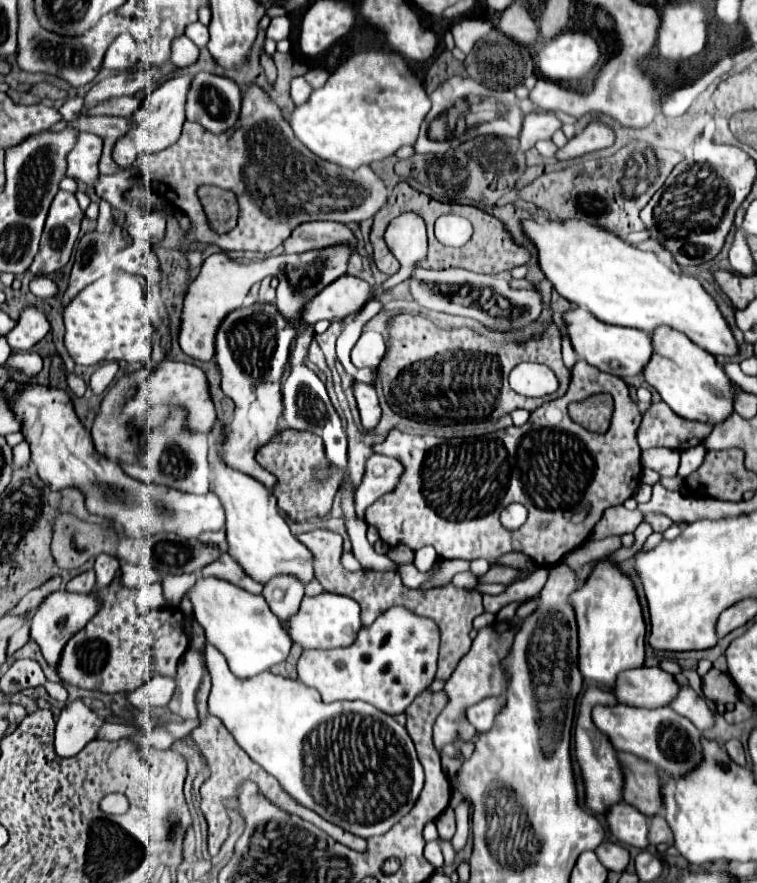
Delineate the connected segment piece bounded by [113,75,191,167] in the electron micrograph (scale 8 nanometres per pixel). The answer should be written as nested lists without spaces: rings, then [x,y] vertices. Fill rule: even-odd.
[[[181,75],[165,81],[161,87],[153,91],[151,97],[143,101],[141,109],[131,117],[135,121],[133,131],[123,135],[113,147],[113,159],[117,161],[117,165],[129,167],[137,159],[137,155],[157,153],[177,141],[177,137],[181,135],[181,127],[185,123],[185,101],[189,87],[191,87],[191,75]]]

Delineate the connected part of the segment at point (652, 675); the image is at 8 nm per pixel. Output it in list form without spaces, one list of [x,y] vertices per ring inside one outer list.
[[[641,667],[621,673],[617,679],[615,697],[625,705],[659,709],[669,707],[679,691],[681,687],[675,677],[661,667]]]

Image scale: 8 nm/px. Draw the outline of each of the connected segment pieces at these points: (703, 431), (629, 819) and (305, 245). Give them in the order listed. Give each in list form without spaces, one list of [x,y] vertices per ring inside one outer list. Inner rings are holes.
[[[659,401],[643,413],[643,427],[637,431],[637,441],[643,451],[653,447],[667,447],[685,451],[701,445],[713,427],[675,415],[667,403]]]
[[[621,803],[613,805],[613,809],[607,813],[609,829],[611,833],[627,845],[645,849],[649,847],[649,819],[639,813],[635,807]]]
[[[311,221],[293,229],[289,241],[285,241],[285,253],[305,253],[309,249],[347,243],[355,247],[355,237],[343,223]]]

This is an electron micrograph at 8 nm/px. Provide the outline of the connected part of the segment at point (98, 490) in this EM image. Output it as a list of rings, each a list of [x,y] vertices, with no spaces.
[[[7,381],[1,393],[21,421],[23,437],[31,445],[31,463],[37,467],[39,477],[53,491],[63,487],[79,489],[85,497],[87,511],[121,525],[127,537],[177,533],[179,537],[191,539],[207,531],[225,529],[225,513],[215,493],[193,495],[157,483],[143,483],[129,477],[119,463],[99,455],[93,447],[91,433],[75,415],[71,397],[65,389]]]

